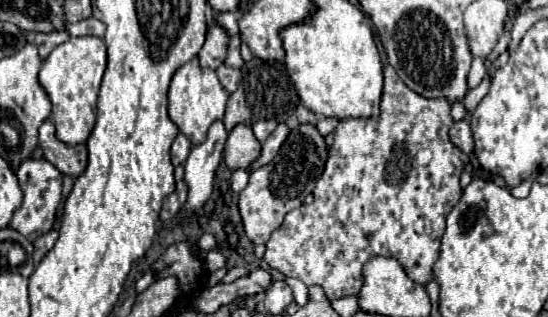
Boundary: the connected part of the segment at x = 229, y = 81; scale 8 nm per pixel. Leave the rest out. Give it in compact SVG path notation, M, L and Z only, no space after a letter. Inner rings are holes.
M221 65L221 67L215 69L215 73L217 73L217 77L219 77L219 81L221 81L221 85L223 85L223 89L225 89L227 93L233 93L233 91L237 89L239 79L241 79L241 71L239 71L239 69Z

